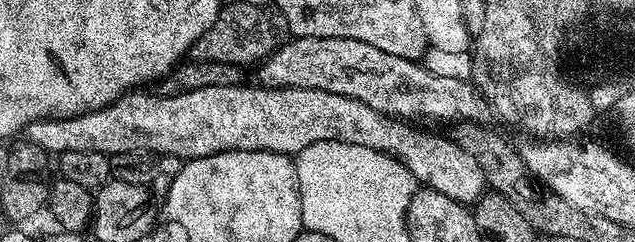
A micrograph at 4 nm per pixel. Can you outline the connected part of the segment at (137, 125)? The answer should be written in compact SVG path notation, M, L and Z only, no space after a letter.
M236 83L229 86L211 86L203 87L202 90L193 90L183 95L172 95L171 98L160 97L152 91L129 91L125 96L117 101L112 101L109 105L104 105L101 109L96 109L90 113L83 115L75 115L74 117L44 117L38 121L33 121L25 126L23 137L26 142L39 147L47 155L60 155L67 151L95 151L106 155L116 155L119 153L135 153L142 152L150 155L158 155L157 153L170 153L173 157L181 157L180 159L192 159L195 157L206 157L207 155L215 155L223 151L231 151L232 149L262 149L263 151L271 151L272 153L288 153L296 155L301 153L307 147L311 147L315 143L323 143L324 141L338 141L339 143L355 143L361 147L371 147L375 151L383 151L400 158L405 162L413 176L417 178L422 186L439 191L443 195L447 195L447 199L455 199L461 205L466 207L472 206L482 200L483 192L487 189L485 180L485 171L478 161L476 152L468 153L461 145L456 145L453 141L448 141L445 137L436 137L433 133L424 133L424 128L418 127L416 124L407 121L398 121L396 117L388 117L379 111L375 111L371 107L367 107L367 103L359 103L359 99L351 99L347 95L335 95L327 91L319 91L318 89L267 89L260 84L243 85L244 83Z

